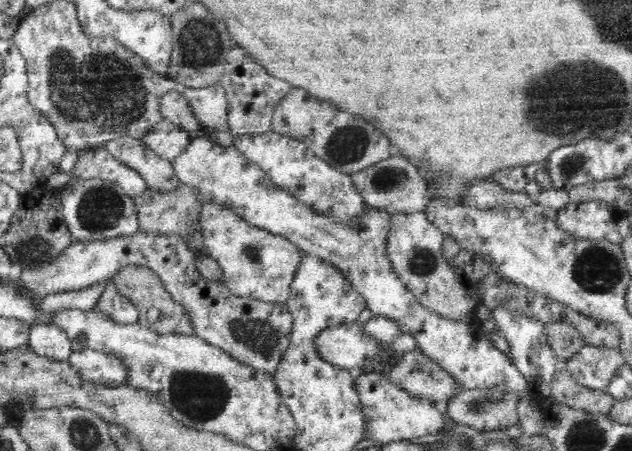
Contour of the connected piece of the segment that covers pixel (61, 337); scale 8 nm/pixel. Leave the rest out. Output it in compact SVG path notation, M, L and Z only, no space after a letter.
M50 323L32 325L28 342L34 352L52 360L68 360L75 352L68 334Z

